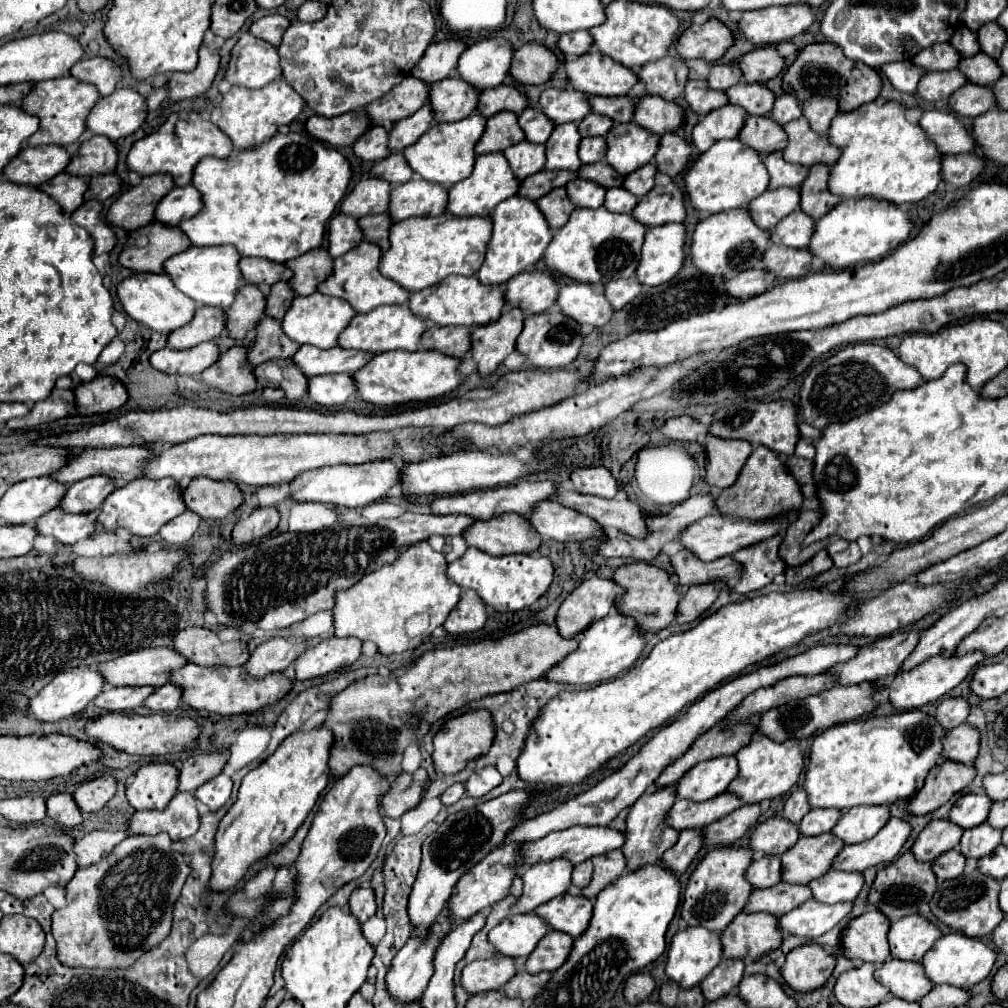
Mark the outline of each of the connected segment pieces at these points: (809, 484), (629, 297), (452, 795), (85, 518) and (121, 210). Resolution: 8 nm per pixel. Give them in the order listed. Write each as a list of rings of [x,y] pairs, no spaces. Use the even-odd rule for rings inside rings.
[[[788,456],[784,464],[788,466],[790,474],[800,484],[802,496],[804,498],[816,498],[816,486],[814,486],[814,478],[812,478],[812,460],[798,458],[798,456]]]
[[[636,278],[616,280],[616,282],[608,282],[608,286],[604,286],[604,292],[606,298],[612,302],[614,310],[620,310],[642,292],[642,284]]]
[[[452,784],[452,786],[440,796],[440,800],[442,800],[444,806],[450,806],[450,804],[458,802],[462,796],[464,796],[464,784]]]
[[[56,506],[54,510],[38,518],[36,528],[42,536],[54,536],[62,544],[76,544],[78,540],[88,538],[96,530],[96,520],[88,512],[70,514]]]
[[[170,174],[146,176],[138,186],[128,188],[108,210],[108,222],[128,232],[138,230],[154,220],[156,204],[174,188]]]

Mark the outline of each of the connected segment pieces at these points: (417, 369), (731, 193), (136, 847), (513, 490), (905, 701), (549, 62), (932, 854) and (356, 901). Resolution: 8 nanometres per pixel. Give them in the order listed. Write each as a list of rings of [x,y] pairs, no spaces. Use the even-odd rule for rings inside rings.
[[[416,350],[416,352],[382,352],[364,370],[358,370],[354,374],[358,392],[362,400],[382,406],[394,406],[394,404],[406,404],[416,400],[428,400],[436,398],[440,394],[452,392],[462,384],[462,376],[458,374],[460,358],[436,352],[436,350]]]
[[[734,138],[734,140],[720,140],[708,152],[700,154],[700,158],[696,158],[696,162],[686,172],[684,180],[690,204],[700,212],[716,214],[748,206],[748,202],[752,202],[756,196],[768,190],[770,176],[762,162],[762,156],[754,148],[744,146],[738,138]]]
[[[166,834],[156,836],[128,836],[98,864],[76,870],[74,878],[66,886],[66,906],[52,914],[52,934],[58,948],[60,964],[68,968],[132,968],[134,962],[160,944],[172,926],[172,906],[180,896],[180,890],[190,874],[190,866],[182,854],[172,848]]]
[[[518,482],[518,484],[498,486],[490,490],[470,490],[470,492],[454,494],[454,496],[436,496],[430,504],[430,512],[432,514],[464,514],[464,516],[470,516],[472,520],[488,520],[504,512],[516,512],[516,514],[528,516],[532,512],[534,502],[550,498],[554,490],[556,490],[554,482]]]
[[[974,650],[968,652],[964,656],[932,656],[926,662],[918,664],[916,668],[894,676],[892,686],[890,686],[890,702],[894,704],[894,708],[898,710],[914,710],[914,708],[922,708],[924,704],[936,702],[938,698],[942,698],[944,694],[948,694],[952,688],[956,688],[964,678],[968,678],[972,674],[972,670],[984,660],[984,652]]]
[[[534,40],[516,50],[510,74],[520,84],[544,84],[558,68],[558,56],[542,42]]]
[[[932,820],[918,836],[912,852],[922,862],[934,862],[940,854],[956,848],[962,838],[962,828],[948,820]]]
[[[356,888],[350,896],[350,910],[352,914],[360,920],[366,922],[376,914],[376,900],[374,900],[374,890],[372,888]]]

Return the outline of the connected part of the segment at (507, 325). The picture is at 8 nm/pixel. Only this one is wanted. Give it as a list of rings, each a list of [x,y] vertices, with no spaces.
[[[508,308],[502,316],[486,326],[476,326],[472,332],[472,358],[482,376],[494,374],[498,364],[516,350],[516,338],[524,326],[524,312]]]

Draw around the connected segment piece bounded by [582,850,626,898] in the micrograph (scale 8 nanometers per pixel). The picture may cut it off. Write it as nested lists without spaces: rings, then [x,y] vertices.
[[[612,850],[608,854],[600,854],[592,858],[594,862],[594,876],[588,888],[582,890],[586,898],[594,898],[602,888],[606,888],[612,880],[620,878],[626,872],[626,860],[622,850]]]

